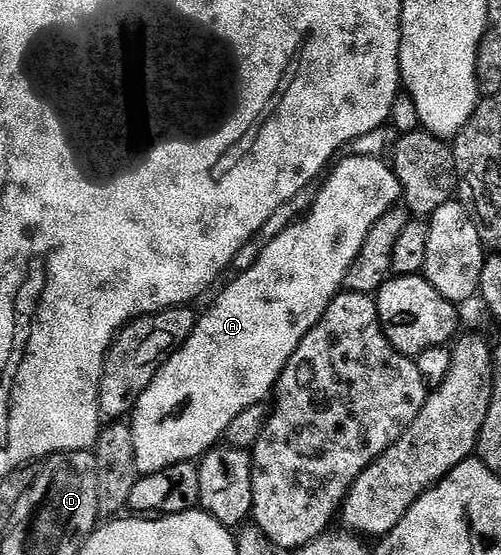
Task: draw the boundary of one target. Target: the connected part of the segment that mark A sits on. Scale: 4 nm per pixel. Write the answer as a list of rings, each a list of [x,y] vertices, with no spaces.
[[[351,155],[345,159],[339,159],[329,169],[330,181],[318,188],[318,197],[310,211],[288,226],[284,234],[268,242],[247,272],[233,277],[234,281],[215,298],[214,305],[197,317],[194,333],[171,354],[156,378],[152,378],[148,390],[140,394],[129,421],[139,473],[197,461],[225,437],[236,414],[244,414],[248,406],[263,403],[273,393],[288,358],[292,358],[296,346],[320,322],[328,305],[345,285],[348,266],[360,254],[368,230],[376,226],[376,218],[384,218],[387,210],[399,203],[402,186],[385,159]]]

